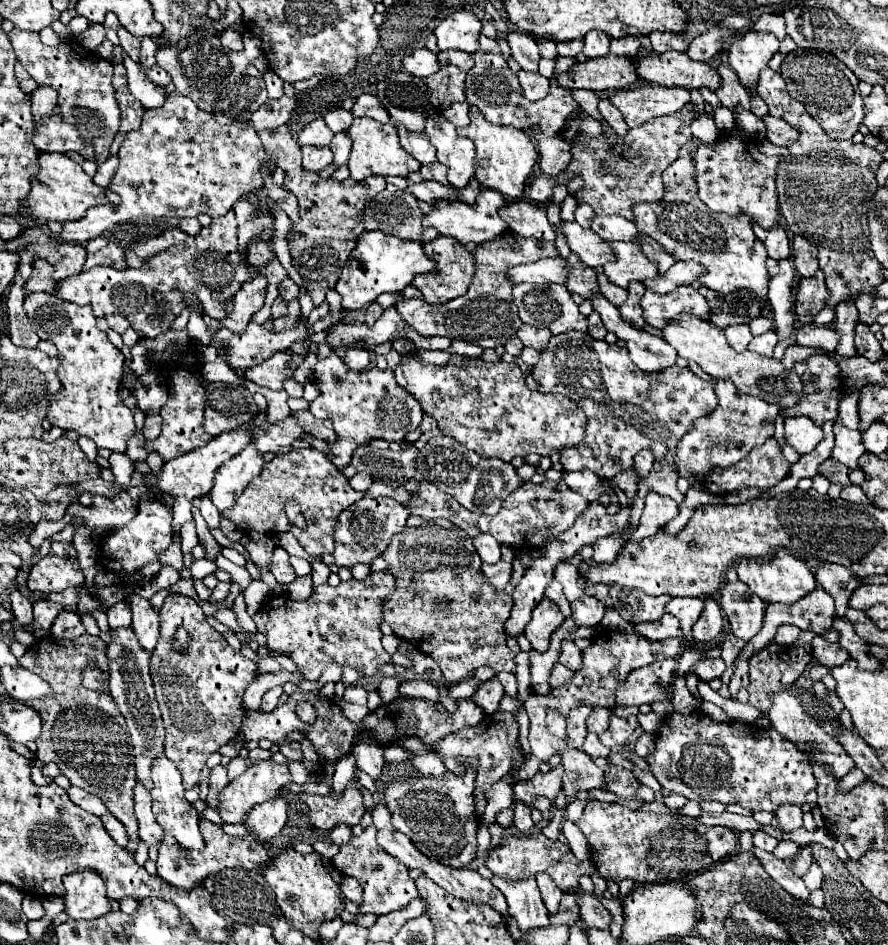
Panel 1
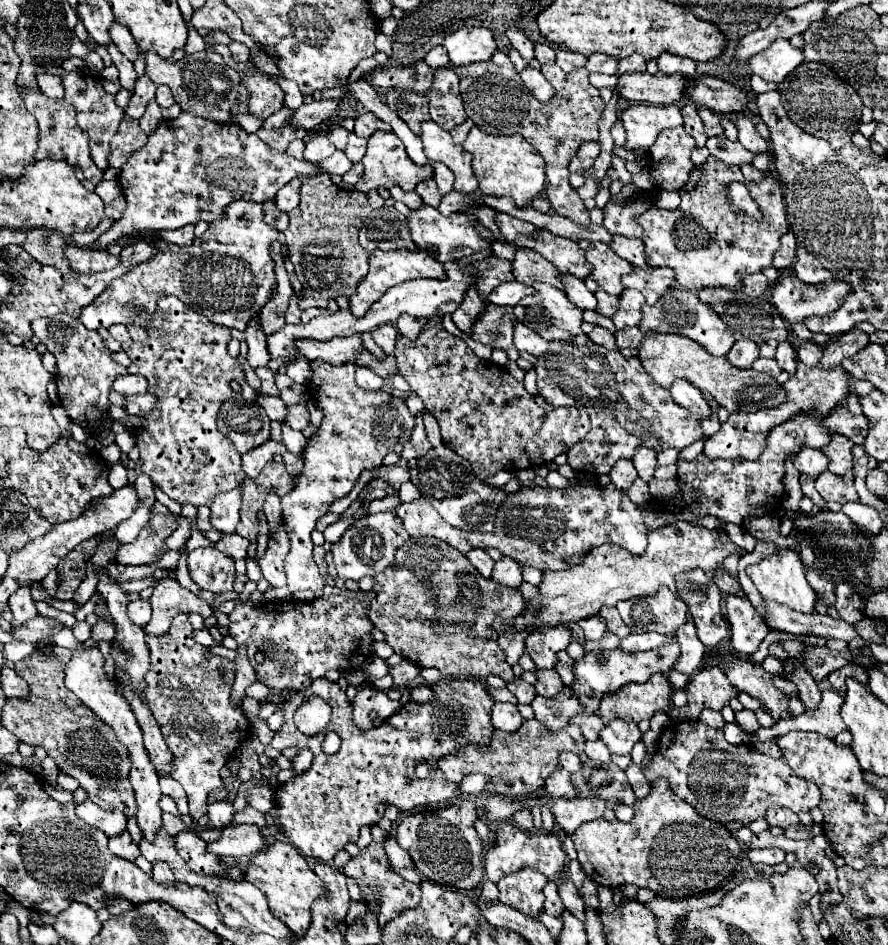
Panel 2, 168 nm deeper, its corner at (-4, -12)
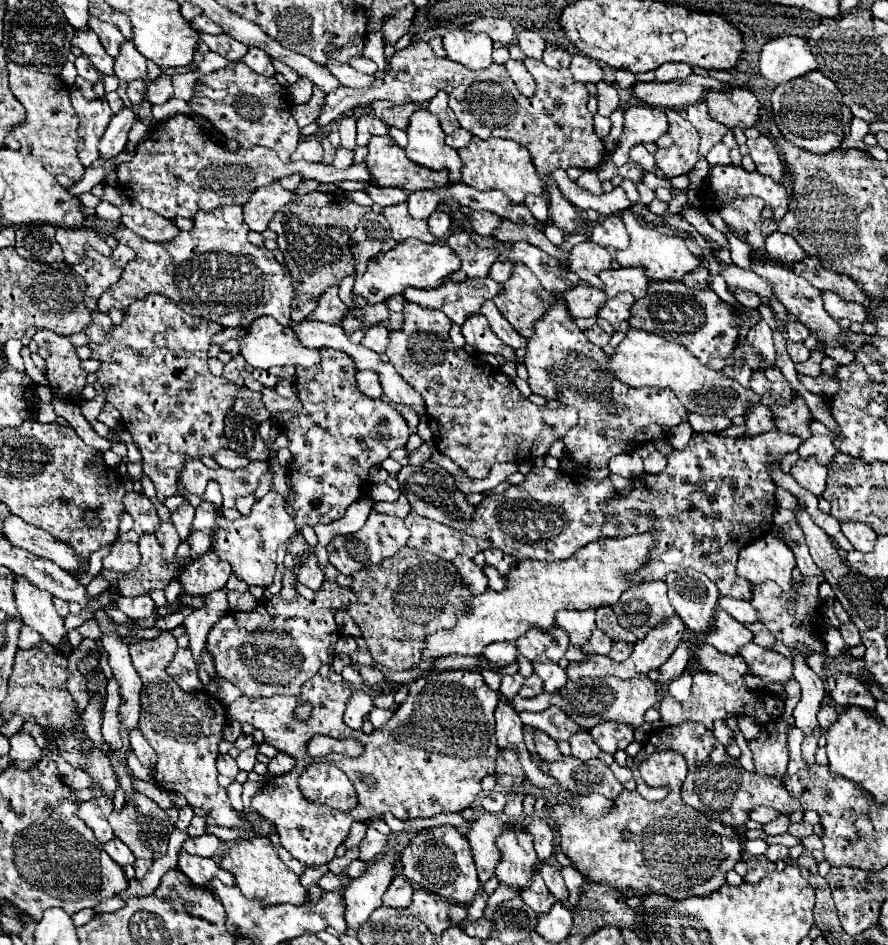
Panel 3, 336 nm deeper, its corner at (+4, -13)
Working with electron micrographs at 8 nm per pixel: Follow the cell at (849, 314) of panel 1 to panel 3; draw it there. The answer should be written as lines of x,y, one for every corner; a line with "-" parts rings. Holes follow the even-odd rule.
812,351
812,355
810,355
808,361
804,361
804,363
796,363
796,371
798,371
800,375
816,377
816,375
820,375
820,363
822,363
824,357
826,357
826,355
824,355
822,351

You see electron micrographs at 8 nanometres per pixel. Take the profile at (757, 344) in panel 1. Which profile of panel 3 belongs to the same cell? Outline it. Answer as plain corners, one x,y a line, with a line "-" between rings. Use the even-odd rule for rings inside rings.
752,373
752,381
750,381
750,389
758,395
768,393
768,379
764,377
764,373

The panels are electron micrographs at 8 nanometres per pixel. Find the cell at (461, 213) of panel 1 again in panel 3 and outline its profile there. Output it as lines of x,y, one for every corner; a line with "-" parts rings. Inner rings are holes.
396,203
396,205
390,205
390,207
384,207
380,211
388,223
390,223
390,231
392,231
392,239
394,241
404,241
408,237
416,237
424,243
434,243
438,241
426,227
426,221
420,221
420,219
414,219
410,217
408,209
406,209
406,203

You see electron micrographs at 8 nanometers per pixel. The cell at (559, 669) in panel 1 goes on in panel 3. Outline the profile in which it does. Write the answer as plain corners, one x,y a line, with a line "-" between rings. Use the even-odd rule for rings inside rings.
532,673
530,677
526,677
526,681
524,681
524,685
522,685
522,689
518,691
518,695
520,697
536,697
536,695
540,695
542,693
542,683
540,683
540,677
536,675
536,673

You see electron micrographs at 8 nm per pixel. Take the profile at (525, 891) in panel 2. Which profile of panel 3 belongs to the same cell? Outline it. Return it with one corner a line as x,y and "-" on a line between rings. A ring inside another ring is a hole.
510,825
498,839
496,847
502,853
502,859
496,867
496,877
500,883
512,887
528,887
528,879
534,875
534,865
538,865
536,851
532,847
532,835
522,825

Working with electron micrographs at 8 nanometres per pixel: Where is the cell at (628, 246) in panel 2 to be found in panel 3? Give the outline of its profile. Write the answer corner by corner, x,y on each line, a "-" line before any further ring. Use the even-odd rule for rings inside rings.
612,215
608,219
598,221
592,227
592,241
602,247
624,249
628,247
628,233
624,229
624,221
620,215

